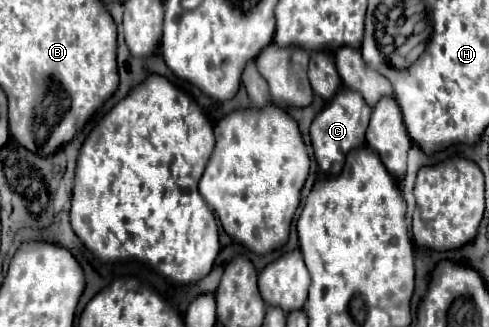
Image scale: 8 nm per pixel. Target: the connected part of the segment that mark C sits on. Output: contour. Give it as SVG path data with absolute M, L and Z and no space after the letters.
M341 89L329 103L327 107L313 119L309 135L311 135L311 145L313 145L313 153L317 159L319 169L325 175L337 177L343 169L343 161L345 155L351 149L359 149L363 147L363 133L367 131L369 125L369 117L371 117L371 107L363 101L363 97L355 91L349 89Z

